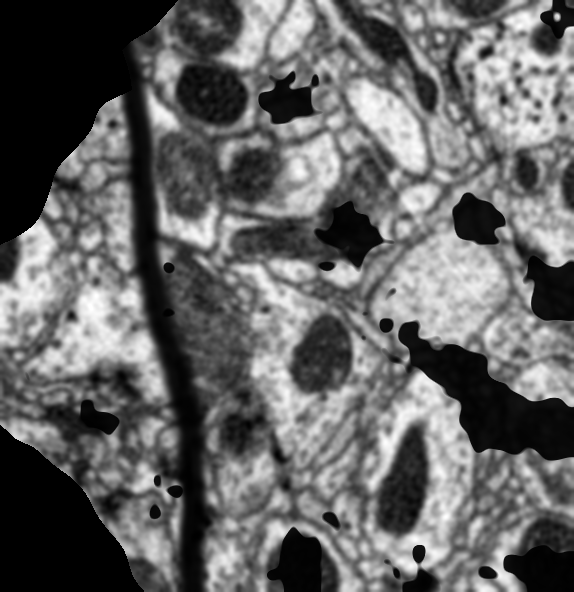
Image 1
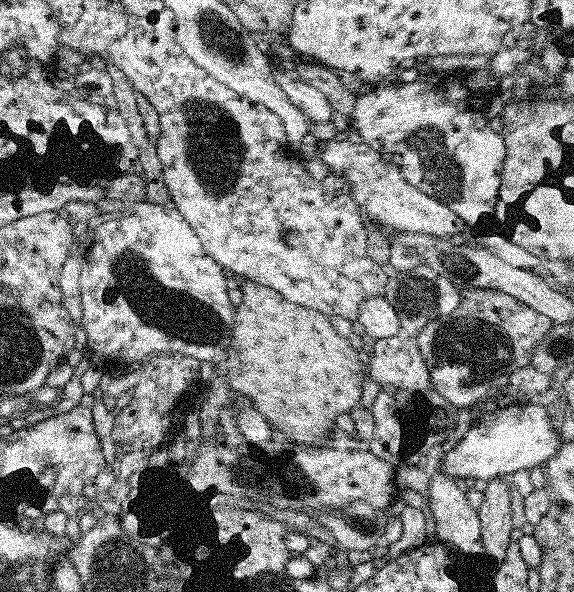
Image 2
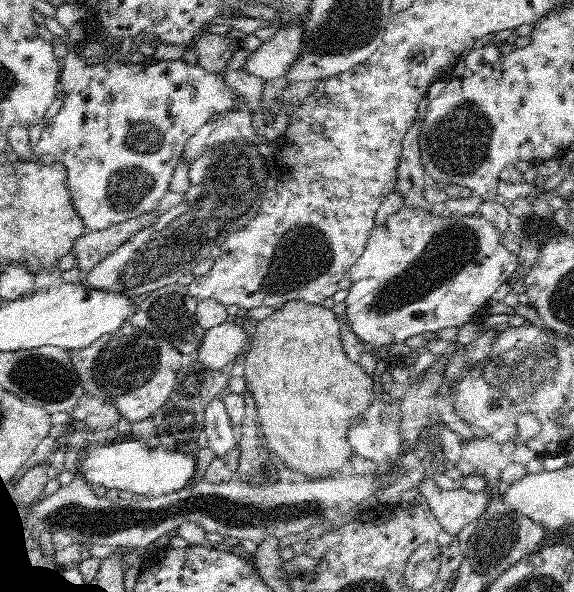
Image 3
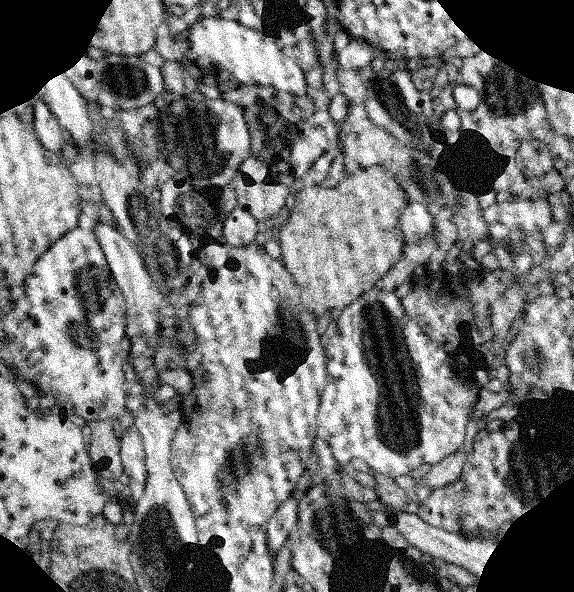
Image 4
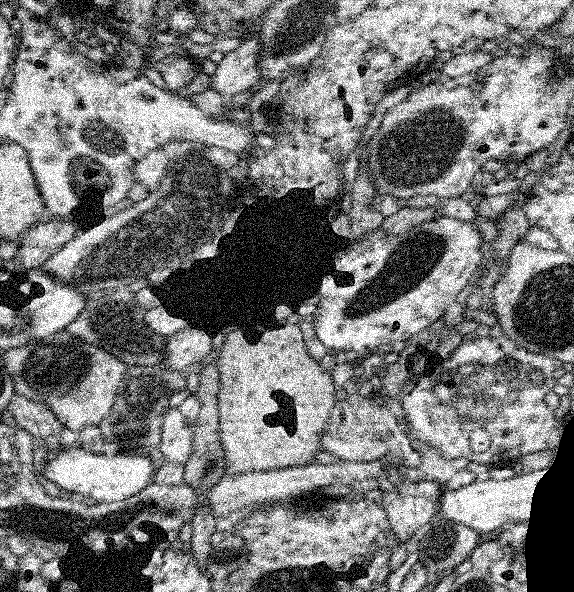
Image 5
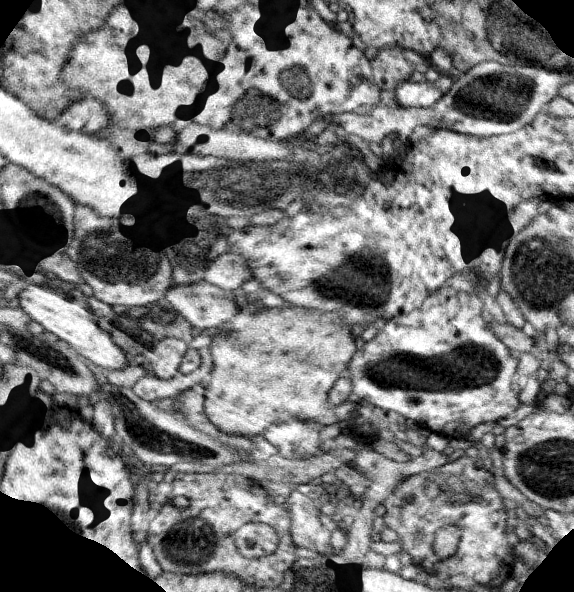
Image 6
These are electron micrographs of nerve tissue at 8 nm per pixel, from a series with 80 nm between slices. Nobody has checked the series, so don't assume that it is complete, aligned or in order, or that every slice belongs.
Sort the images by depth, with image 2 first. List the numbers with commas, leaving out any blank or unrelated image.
2, 4, 6, 3, 5, 1

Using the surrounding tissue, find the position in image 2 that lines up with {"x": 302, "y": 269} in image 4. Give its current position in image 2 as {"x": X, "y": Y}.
{"x": 295, "y": 321}

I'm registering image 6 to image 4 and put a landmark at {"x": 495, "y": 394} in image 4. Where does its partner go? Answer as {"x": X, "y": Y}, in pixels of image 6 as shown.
{"x": 468, "y": 451}

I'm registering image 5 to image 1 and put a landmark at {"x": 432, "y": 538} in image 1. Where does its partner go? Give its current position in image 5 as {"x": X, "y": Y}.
{"x": 465, "y": 251}

